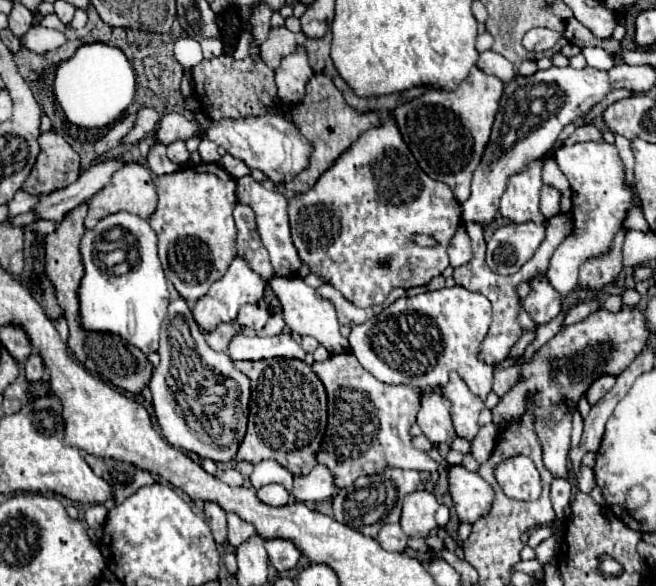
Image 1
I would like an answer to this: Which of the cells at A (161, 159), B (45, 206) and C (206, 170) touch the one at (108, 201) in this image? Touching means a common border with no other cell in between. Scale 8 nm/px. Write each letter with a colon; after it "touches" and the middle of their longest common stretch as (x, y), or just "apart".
A: touches (149, 169)
B: touches (108, 184)
C: touches (158, 197)

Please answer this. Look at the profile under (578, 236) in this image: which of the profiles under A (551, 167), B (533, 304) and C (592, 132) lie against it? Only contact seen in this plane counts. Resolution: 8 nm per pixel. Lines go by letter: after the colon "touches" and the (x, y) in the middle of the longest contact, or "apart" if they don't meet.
A: touches (567, 178)
B: touches (554, 286)
C: touches (577, 142)

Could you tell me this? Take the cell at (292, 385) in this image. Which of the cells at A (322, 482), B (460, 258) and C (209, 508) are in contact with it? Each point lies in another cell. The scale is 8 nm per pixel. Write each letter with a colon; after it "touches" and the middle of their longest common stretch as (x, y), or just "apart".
A: touches (307, 473)
B: apart
C: apart

